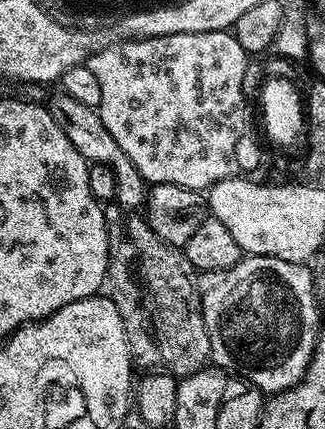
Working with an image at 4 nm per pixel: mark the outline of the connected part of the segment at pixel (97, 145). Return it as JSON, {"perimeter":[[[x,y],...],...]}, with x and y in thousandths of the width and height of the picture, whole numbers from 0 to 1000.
{"perimeter":[[[188,210],[169,212],[172,219],[157,233],[148,233],[148,249],[160,275],[172,275],[172,294],[209,312],[209,331],[246,350],[246,359],[277,382],[323,382],[329,392],[345,394],[357,415],[357,476],[375,485],[434,487],[449,473],[449,452],[455,431],[449,417],[394,378],[394,359],[357,340],[357,322],[332,312],[332,294],[308,275],[308,266],[271,247],[255,247],[249,238],[234,238],[234,228],[215,228],[203,214]]]}

